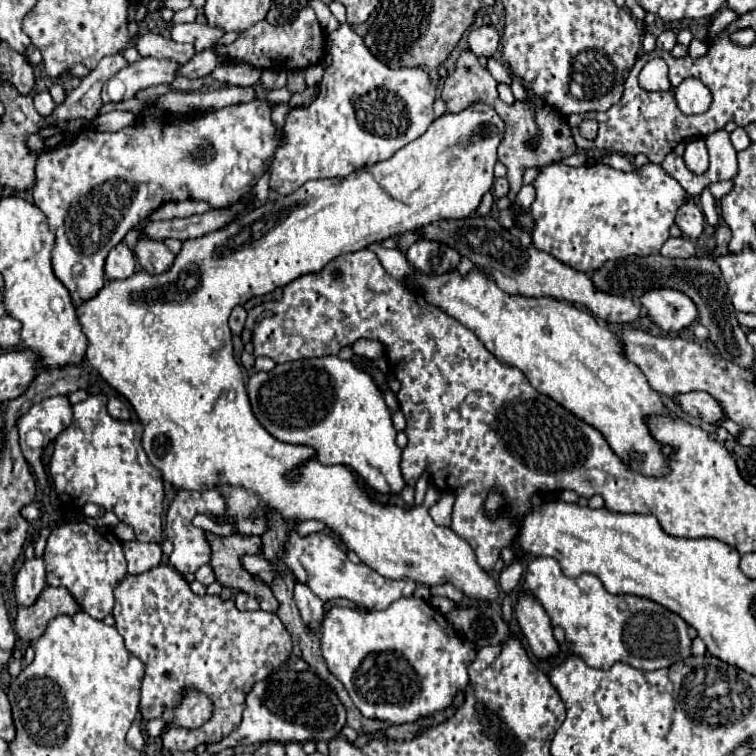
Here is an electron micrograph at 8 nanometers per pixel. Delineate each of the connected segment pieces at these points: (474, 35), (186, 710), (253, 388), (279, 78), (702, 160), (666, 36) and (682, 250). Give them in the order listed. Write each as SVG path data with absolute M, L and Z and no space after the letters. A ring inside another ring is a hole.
M483 25L467 35L467 47L477 57L491 57L499 47L499 35L493 25Z
M187 691L179 707L175 707L175 727L197 729L201 727L213 713L211 701L199 691Z
M327 355L293 363L279 363L269 373L253 373L247 383L247 393L255 417L279 441L315 447L319 463L343 463L345 467L353 469L375 493L401 493L401 489L405 487L399 469L401 449L395 443L397 431L391 423L391 413L373 377L363 369L357 369L351 361L343 361L337 355Z
M263 71L259 83L265 89L279 89L279 87L285 87L287 75L285 75L285 71Z
M693 139L693 141L689 141L687 147L685 147L683 159L685 159L685 165L687 165L693 173L697 173L697 175L705 173L707 167L709 167L709 155L707 155L707 145L705 145L705 141L703 141L703 139Z
M663 31L659 37L657 37L657 47L663 49L663 51L671 51L675 47L675 33L673 31Z
M669 237L661 247L661 255L663 257L683 257L683 259L687 259L687 257L695 255L695 245L685 237L677 237L677 239Z

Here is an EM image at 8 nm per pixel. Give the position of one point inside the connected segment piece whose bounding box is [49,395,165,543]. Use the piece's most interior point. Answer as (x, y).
(98, 459)

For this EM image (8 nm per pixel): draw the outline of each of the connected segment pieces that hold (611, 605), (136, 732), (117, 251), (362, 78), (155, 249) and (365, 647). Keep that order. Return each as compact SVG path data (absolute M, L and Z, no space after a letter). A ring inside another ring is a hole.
M537 557L529 563L523 591L531 593L543 605L551 625L565 629L567 649L581 657L589 667L609 669L613 663L623 661L635 669L655 671L671 667L691 655L687 623L677 613L643 597L611 595L591 573L569 579L553 557ZM619 601L625 601L629 609L619 611Z
M137 723L131 725L131 729L127 731L127 745L133 747L133 749L137 749L137 751L143 749L143 745L145 745L145 735L143 735L141 725L137 725Z
M121 241L115 245L105 261L105 279L115 281L115 279L127 279L135 273L135 257L127 249L127 245Z
M331 1L331 13L339 21L339 29L329 33L327 53L331 55L331 65L325 69L323 79L317 87L317 97L307 107L295 107L287 115L287 123L283 127L283 137L279 149L275 149L275 159L271 163L271 189L279 191L279 195L291 195L309 179L327 179L327 177L343 177L361 169L369 163L389 159L399 147L417 139L433 121L433 101L437 99L437 85L431 81L425 69L421 67L401 67L391 69L377 61L369 49L363 45L363 39L347 25L345 9L339 1Z
M141 237L135 247L135 257L139 265L149 273L149 275L159 275L171 269L175 255L165 247L163 241L155 241L149 237Z
M401 597L383 611L361 613L349 607L333 607L323 619L321 651L329 671L345 685L361 715L401 725L417 721L419 717L429 717L453 703L457 691L467 687L467 667L477 655L477 645L473 641L463 641L447 619L427 601Z

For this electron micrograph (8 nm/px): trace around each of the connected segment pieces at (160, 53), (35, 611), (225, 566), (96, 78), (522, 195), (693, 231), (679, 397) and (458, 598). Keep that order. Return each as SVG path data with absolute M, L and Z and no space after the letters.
M153 31L141 33L135 39L135 47L143 57L171 59L171 61L179 61L179 63L187 63L189 59L193 59L199 53L193 45L175 43L173 39L167 39L159 33L153 33Z
M45 587L35 605L31 607L19 607L15 617L15 633L23 641L33 641L43 635L47 629L47 623L65 613L73 615L79 611L79 603L71 597L69 589L63 587Z
M209 533L207 537L213 549L213 557L209 565L215 569L217 581L223 587L233 587L239 591L259 595L263 611L277 611L279 601L275 599L271 587L263 585L263 581L255 581L255 577L251 577L251 573L247 573L243 565L239 565L239 557L243 557L243 553L263 551L261 537L243 537L239 533L233 533L229 537L219 537Z
M123 53L111 55L111 57L103 57L99 61L99 65L81 81L81 85L77 89L73 89L63 105L57 105L55 113L49 115L47 119L51 123L57 123L61 119L87 119L93 121L99 115L101 109L101 85L113 77L119 69L127 67L129 61L123 57Z
M525 185L519 191L519 195L517 195L517 205L523 207L523 209L527 209L533 201L535 201L535 187L533 185Z
M687 201L677 209L677 217L675 223L679 225L681 233L689 239L697 239L703 233L703 225L705 225L705 217L703 211L697 203Z
M677 393L673 397L673 401L685 411L689 413L691 417L699 417L703 421L709 421L709 423L715 423L717 419L725 417L721 405L709 395L709 393Z
M451 583L435 585L435 587L431 587L431 593L433 593L433 595L445 595L445 597L449 597L449 599L455 601L455 603L461 603L461 601L463 601L463 593L461 593L455 585L451 585Z

